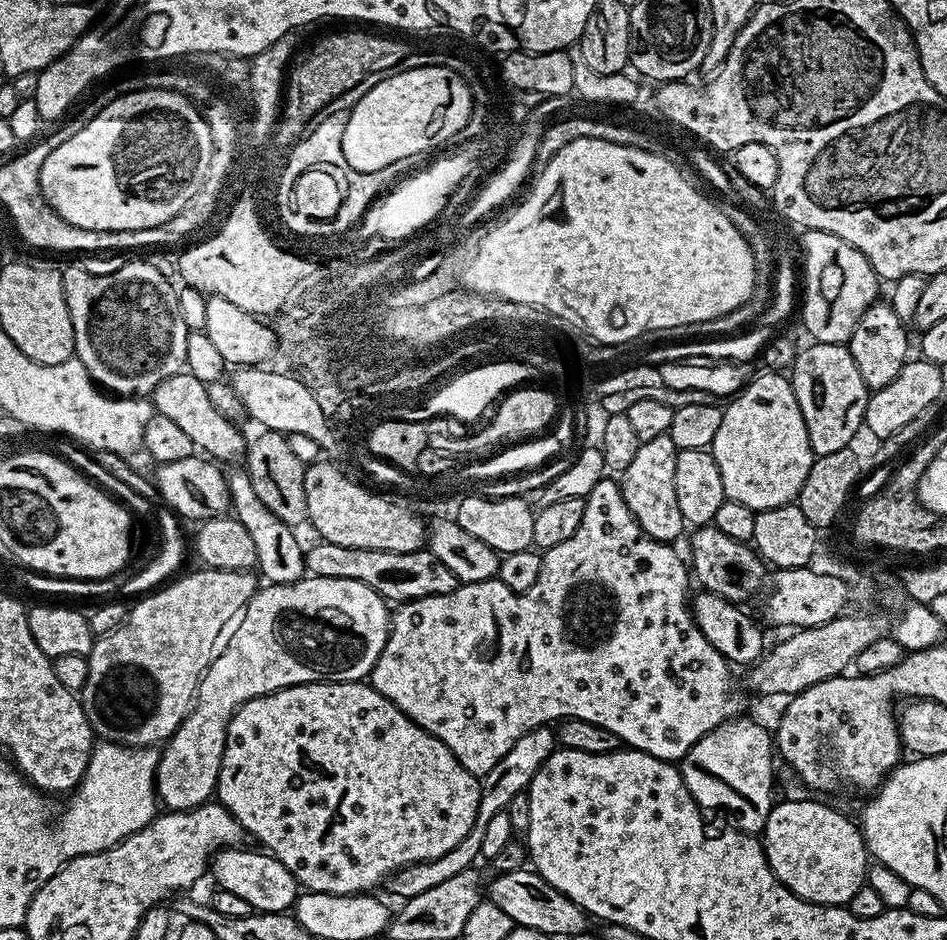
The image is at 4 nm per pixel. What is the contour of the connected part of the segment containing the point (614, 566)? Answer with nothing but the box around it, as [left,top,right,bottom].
[370,478,744,778]

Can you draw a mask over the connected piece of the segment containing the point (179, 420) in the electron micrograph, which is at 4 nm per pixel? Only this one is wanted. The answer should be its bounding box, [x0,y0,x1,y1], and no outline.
[152,370,247,464]

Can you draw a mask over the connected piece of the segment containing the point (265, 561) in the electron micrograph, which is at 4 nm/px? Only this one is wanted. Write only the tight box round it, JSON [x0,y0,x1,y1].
[228,469,306,584]

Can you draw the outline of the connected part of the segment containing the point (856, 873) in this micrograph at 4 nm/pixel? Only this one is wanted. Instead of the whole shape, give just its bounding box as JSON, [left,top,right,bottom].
[762,800,870,906]

